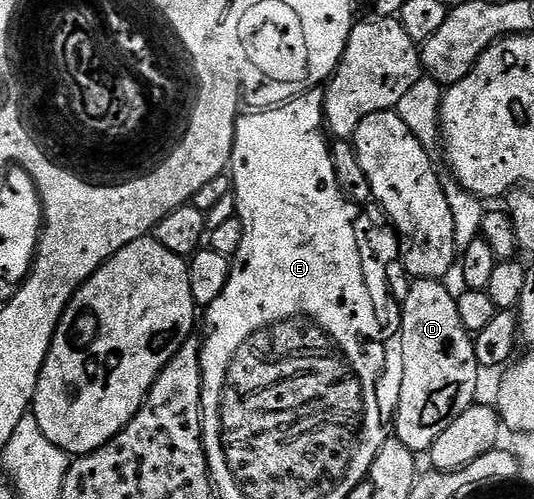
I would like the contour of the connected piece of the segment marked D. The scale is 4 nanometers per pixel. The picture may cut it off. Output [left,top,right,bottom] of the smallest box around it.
[394,279,481,454]

